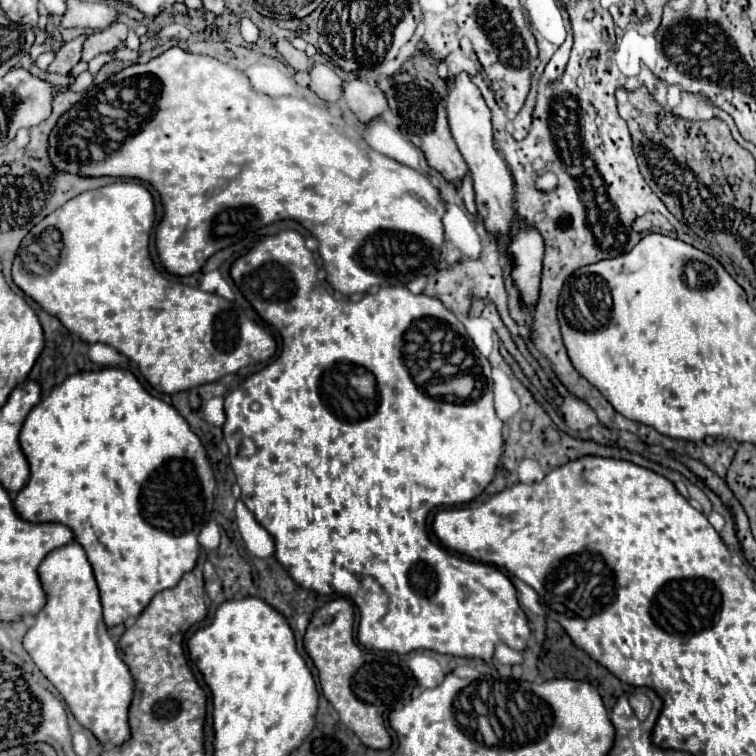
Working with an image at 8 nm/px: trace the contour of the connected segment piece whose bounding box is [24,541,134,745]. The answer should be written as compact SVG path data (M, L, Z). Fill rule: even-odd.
M72 541L62 545L46 555L46 559L38 567L42 587L48 595L44 609L38 613L34 627L28 629L24 637L24 649L36 663L36 667L52 681L52 685L62 693L64 701L68 703L72 715L78 719L80 725L90 729L100 743L116 743L122 745L130 739L130 725L128 725L128 709L134 697L134 679L130 675L128 665L118 655L116 643L108 635L106 623L102 619L102 605L98 585L92 573L92 565L82 549L80 543Z

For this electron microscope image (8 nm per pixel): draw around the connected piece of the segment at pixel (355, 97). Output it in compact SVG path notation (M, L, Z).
M352 79L344 85L342 97L350 111L362 121L368 123L370 119L378 117L382 111L388 109L384 93L376 85L362 83L360 79Z

